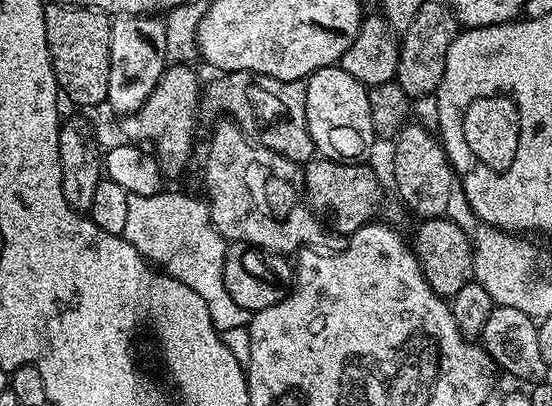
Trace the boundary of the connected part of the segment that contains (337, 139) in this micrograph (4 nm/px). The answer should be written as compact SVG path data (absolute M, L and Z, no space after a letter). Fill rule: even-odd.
M340 66L321 68L310 73L305 81L308 130L315 149L325 159L358 162L376 141L372 126L372 110L368 106L370 93L367 85L356 82Z

